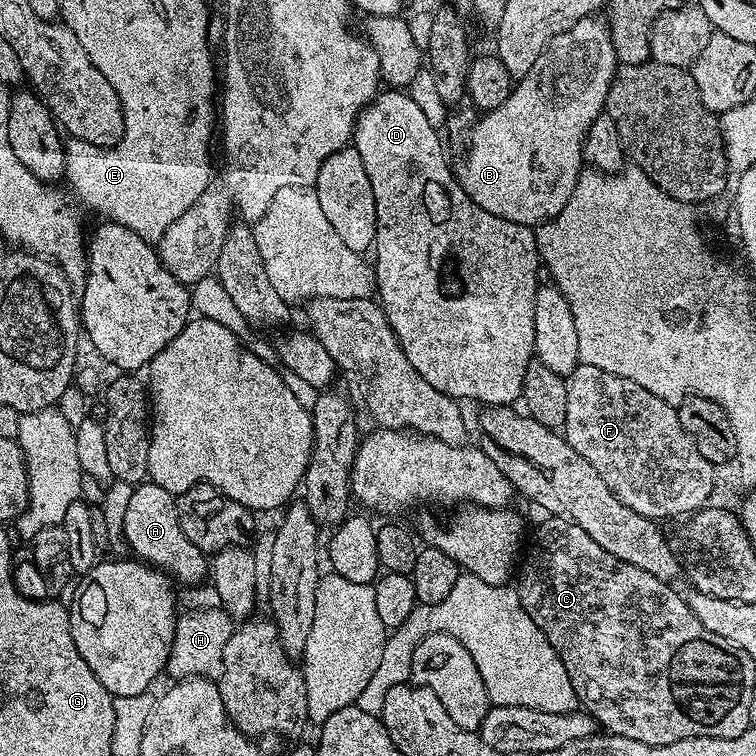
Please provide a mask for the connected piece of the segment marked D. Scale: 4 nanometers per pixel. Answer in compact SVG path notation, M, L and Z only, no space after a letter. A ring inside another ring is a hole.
M390 88L379 93L371 104L360 112L359 118L356 119L355 130L353 132L352 146L358 150L358 154L365 163L366 174L369 175L370 186L374 192L374 202L376 204L377 232L374 243L374 288L378 293L379 303L384 309L386 318L406 354L410 358L410 366L430 382L442 394L451 396L457 402L464 400L477 400L480 406L495 406L497 404L515 405L524 394L524 379L526 378L526 366L534 358L534 297L538 281L536 275L542 272L542 261L540 252L536 246L536 233L527 224L518 222L506 222L506 218L498 218L489 211L478 206L477 203L469 197L468 194L460 187L458 179L446 160L439 129L431 126L423 111L410 97L409 93L404 90ZM420 292L432 292L432 300L436 300L436 306L442 312L442 318L450 322L452 326L426 326L420 328Z

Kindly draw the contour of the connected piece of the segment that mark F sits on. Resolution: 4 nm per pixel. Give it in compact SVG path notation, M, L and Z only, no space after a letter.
M579 363L576 365L576 368L569 373L567 381L566 422L562 429L562 435L578 454L590 462L590 466L593 466L594 470L601 475L602 482L604 482L606 486L609 486L610 490L614 491L614 496L618 498L620 502L625 503L630 510L635 510L638 514L642 514L643 517L648 517L651 520L660 522L663 521L662 518L680 516L686 513L686 515L692 514L701 509L709 501L707 499L714 488L715 465L712 465L708 459L704 458L702 454L699 453L698 448L694 446L693 440L683 430L675 405L665 402L662 398L658 398L658 396L652 394L652 392L648 392L646 388L639 386L636 382L632 382L632 380L628 380L628 378L622 376L616 376L616 374L601 370L597 368L597 366Z

